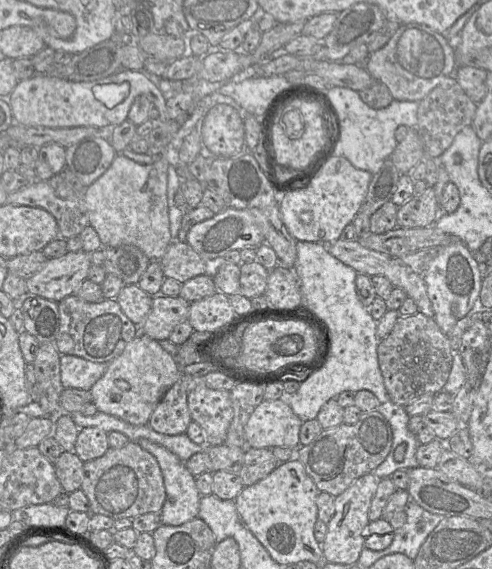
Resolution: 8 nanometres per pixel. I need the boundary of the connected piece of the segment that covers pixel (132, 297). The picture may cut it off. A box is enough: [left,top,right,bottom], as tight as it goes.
[115,284,153,326]

